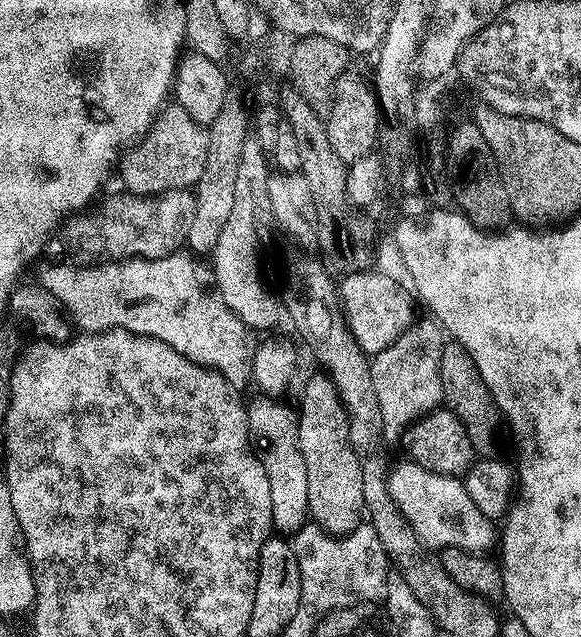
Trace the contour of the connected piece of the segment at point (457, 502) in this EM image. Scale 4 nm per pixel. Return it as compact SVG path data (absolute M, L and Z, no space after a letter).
M409 459L403 462L403 465L395 464L391 468L390 494L427 549L441 551L448 547L460 547L470 553L485 554L490 551L486 549L493 545L495 548L495 522L484 515L476 503L472 503L472 495L468 495L465 484L459 478L433 473Z

